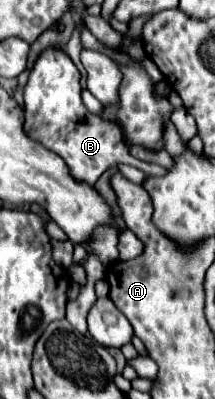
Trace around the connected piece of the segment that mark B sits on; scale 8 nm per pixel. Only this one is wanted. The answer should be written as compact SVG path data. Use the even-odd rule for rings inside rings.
M47 47L41 51L41 55L37 57L31 73L29 73L29 81L25 85L25 131L27 135L31 135L31 139L39 141L41 145L45 145L49 151L57 153L69 167L69 173L73 179L81 181L81 183L91 183L91 187L95 185L95 181L99 179L99 175L103 171L107 171L109 167L115 167L117 163L127 163L133 165L137 169L141 169L147 175L163 175L165 167L153 165L153 163L145 163L135 159L133 155L129 155L123 139L121 139L121 129L115 123L107 123L99 117L95 117L93 113L89 113L81 101L81 85L79 85L79 69L75 67L75 63L67 57L67 53L59 47Z

